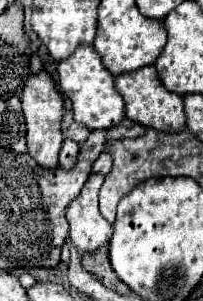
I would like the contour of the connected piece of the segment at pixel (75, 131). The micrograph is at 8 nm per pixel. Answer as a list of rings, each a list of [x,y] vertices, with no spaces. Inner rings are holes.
[[[66,112],[64,114],[64,120],[62,120],[62,134],[64,134],[64,138],[70,138],[70,140],[82,144],[90,136],[90,130],[84,128],[82,124],[74,122],[72,112]]]

